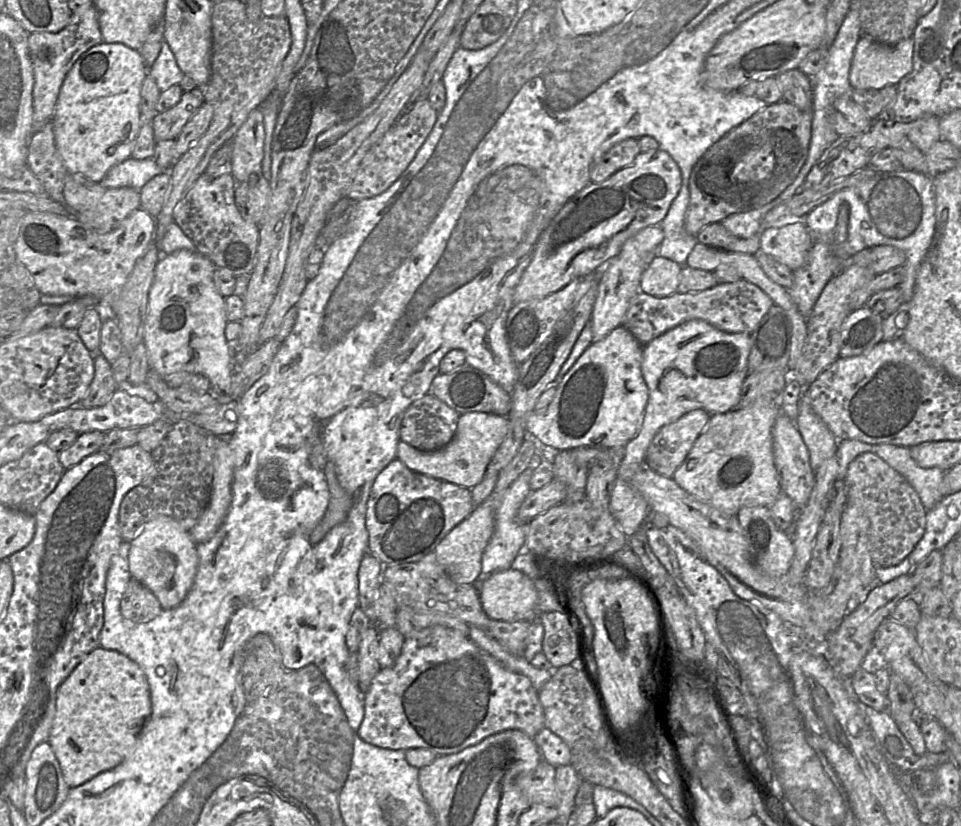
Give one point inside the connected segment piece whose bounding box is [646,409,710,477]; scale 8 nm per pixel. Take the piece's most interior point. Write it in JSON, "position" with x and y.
{"position":[670,446]}

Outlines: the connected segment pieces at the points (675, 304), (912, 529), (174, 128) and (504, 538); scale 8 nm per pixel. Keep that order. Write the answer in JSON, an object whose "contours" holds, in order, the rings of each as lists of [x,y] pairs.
{"contours":[[[[744,279],[733,283],[718,283],[698,292],[676,292],[667,297],[656,297],[639,290],[626,313],[624,326],[642,345],[694,319],[704,320],[729,333],[752,333],[772,305],[773,301],[763,290]]],[[[872,452],[858,455],[848,466],[844,478],[848,502],[860,508],[870,521],[868,550],[877,566],[899,564],[910,555],[922,538],[926,527],[926,512],[910,483],[882,458]]],[[[196,87],[183,92],[180,101],[172,108],[156,113],[151,120],[155,141],[176,140],[203,103],[204,91]]],[[[529,466],[504,492],[495,517],[494,533],[486,546],[482,556],[482,570],[474,585],[480,594],[480,585],[493,573],[511,568],[514,558],[525,549],[527,524],[517,521],[517,512],[521,504],[531,492],[530,479],[534,469]]]]}

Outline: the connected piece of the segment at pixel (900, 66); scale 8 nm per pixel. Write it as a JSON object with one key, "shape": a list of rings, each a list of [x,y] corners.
{"shape":[[[861,36],[852,59],[849,74],[853,90],[881,89],[888,85],[897,85],[912,70],[914,42],[907,38],[895,45],[881,44],[869,36]]]}

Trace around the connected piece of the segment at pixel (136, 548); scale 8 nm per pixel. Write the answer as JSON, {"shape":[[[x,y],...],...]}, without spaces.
{"shape":[[[167,516],[150,520],[131,540],[128,553],[131,578],[156,596],[162,610],[178,606],[188,594],[198,568],[196,545],[189,532]]]}

